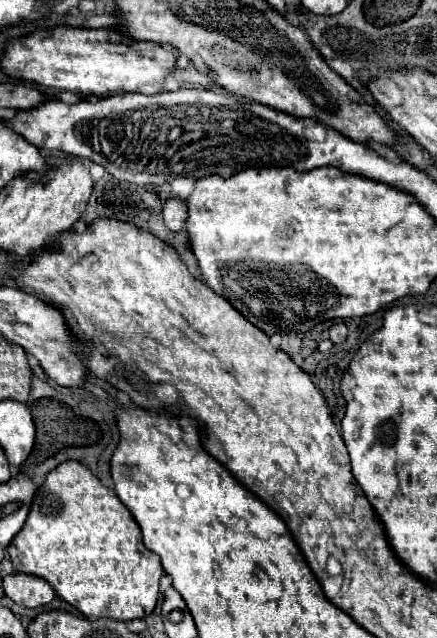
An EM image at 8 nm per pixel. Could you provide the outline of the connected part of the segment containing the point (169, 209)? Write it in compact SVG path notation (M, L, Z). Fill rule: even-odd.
M168 198L164 208L162 208L162 216L164 216L164 224L168 226L168 230L172 230L172 232L184 230L184 220L186 220L186 204L184 204L184 200Z

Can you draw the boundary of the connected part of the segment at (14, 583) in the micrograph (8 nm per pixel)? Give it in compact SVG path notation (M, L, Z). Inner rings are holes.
M20 572L8 574L4 578L4 592L16 604L26 608L44 606L54 598L54 590L50 588L50 584L46 584L46 580Z

